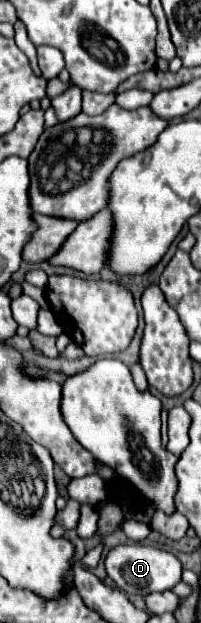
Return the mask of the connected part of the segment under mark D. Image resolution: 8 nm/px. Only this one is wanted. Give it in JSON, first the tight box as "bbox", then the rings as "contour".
{"bbox":[104,544,182,596],"contour":[[[142,544],[116,546],[114,550],[108,552],[104,564],[106,564],[108,576],[116,582],[116,586],[122,592],[128,592],[128,594],[134,594],[134,596],[146,596],[146,594],[152,594],[152,592],[172,590],[182,578],[180,560],[174,554],[164,552],[160,548],[154,548],[154,546],[142,546]]]}

